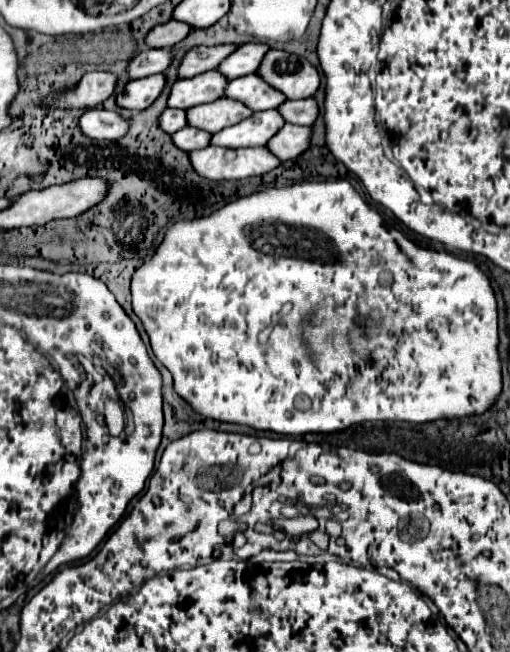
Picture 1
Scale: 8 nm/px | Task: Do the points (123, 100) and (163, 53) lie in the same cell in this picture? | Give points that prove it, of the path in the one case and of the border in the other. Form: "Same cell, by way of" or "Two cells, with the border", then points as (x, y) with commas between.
Two cells, with the border (131, 79), (146, 78), (147, 76), (152, 76), (153, 74), (165, 73)

